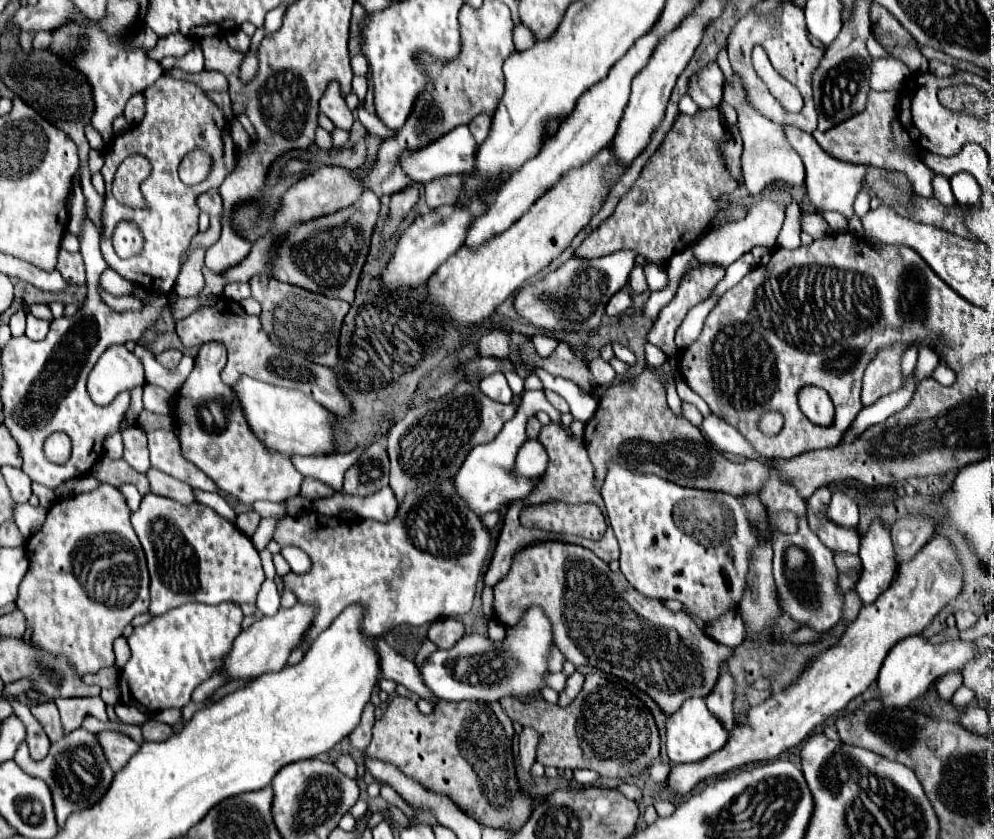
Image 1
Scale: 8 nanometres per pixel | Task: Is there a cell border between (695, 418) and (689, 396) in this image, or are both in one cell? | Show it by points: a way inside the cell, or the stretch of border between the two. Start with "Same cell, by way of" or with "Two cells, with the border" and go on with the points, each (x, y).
Two cells, with the border (682, 402), (686, 402), (687, 404), (693, 404), (694, 406), (696, 406), (696, 408), (698, 408), (702, 416), (704, 416), (704, 418)

